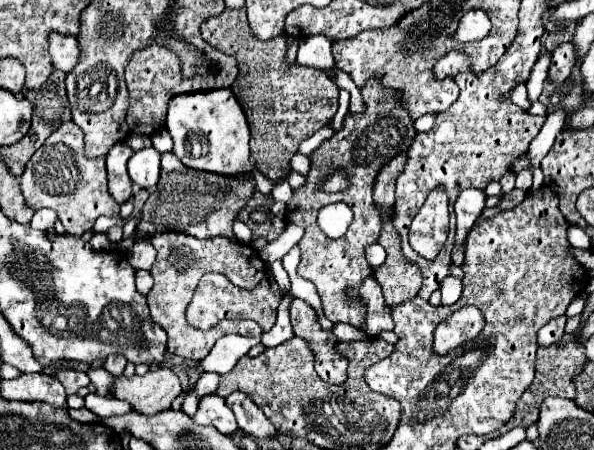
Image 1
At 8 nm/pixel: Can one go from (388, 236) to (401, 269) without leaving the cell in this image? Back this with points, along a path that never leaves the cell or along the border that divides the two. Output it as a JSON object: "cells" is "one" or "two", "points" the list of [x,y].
{"cells":"one","points":[[395,253]]}

